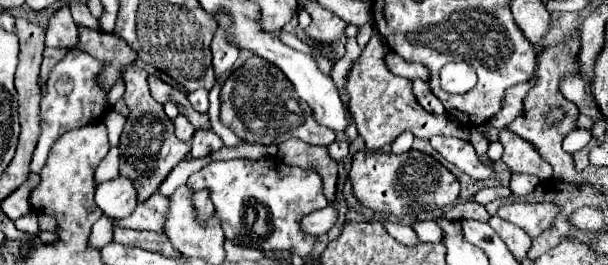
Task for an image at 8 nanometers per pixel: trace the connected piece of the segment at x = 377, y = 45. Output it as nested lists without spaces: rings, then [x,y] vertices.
[[[376,32],[370,42],[366,44],[366,48],[362,50],[362,54],[358,56],[358,60],[350,66],[348,78],[346,78],[346,94],[350,98],[348,106],[352,112],[352,118],[356,116],[356,126],[358,126],[358,134],[364,138],[366,150],[382,150],[384,146],[392,144],[396,140],[396,136],[400,136],[402,132],[410,130],[416,138],[424,138],[430,140],[432,136],[440,134],[440,136],[456,136],[462,140],[468,140],[470,130],[462,124],[458,124],[456,120],[452,120],[450,116],[446,118],[438,118],[436,114],[426,112],[418,102],[416,96],[412,94],[412,82],[408,78],[398,78],[394,76],[384,60],[380,58],[380,52],[388,52],[388,44],[384,44],[382,36]]]

